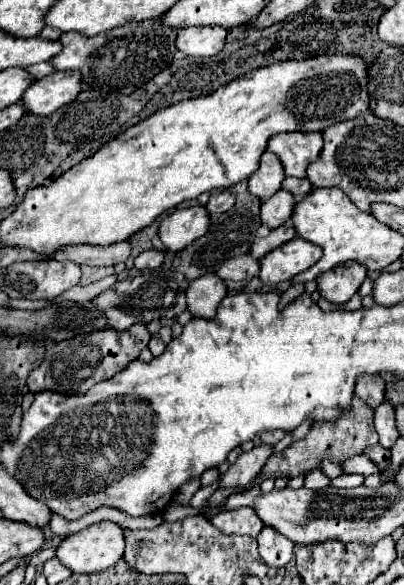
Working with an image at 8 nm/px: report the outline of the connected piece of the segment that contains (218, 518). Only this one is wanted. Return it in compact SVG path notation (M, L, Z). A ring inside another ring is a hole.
M240 507L240 509L232 509L232 511L220 511L218 515L214 515L212 525L216 529L220 529L226 535L250 535L250 537L258 537L264 523L262 519L258 519L258 513L252 507Z

